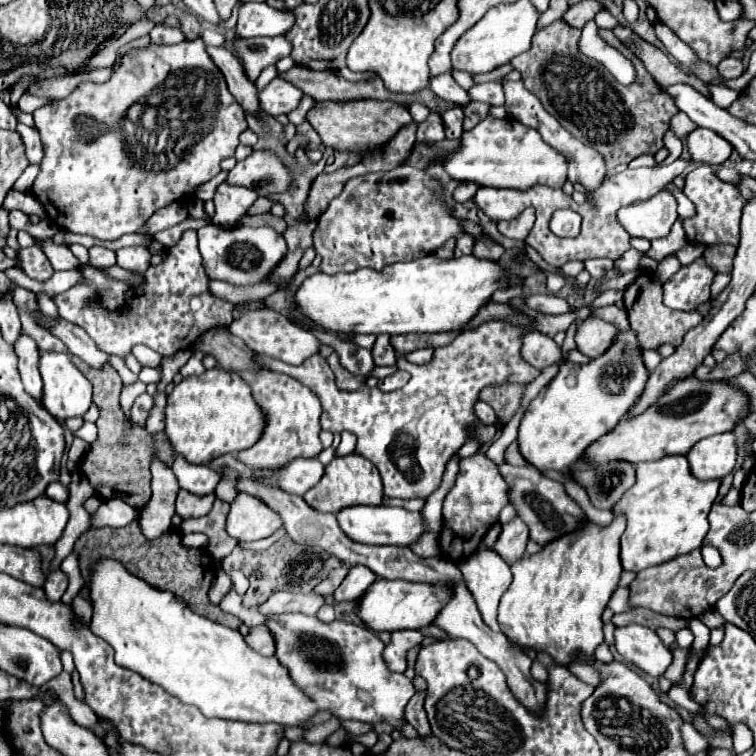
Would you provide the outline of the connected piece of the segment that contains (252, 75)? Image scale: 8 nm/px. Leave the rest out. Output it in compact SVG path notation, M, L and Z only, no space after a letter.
M236 37L232 41L236 55L244 67L246 77L254 83L262 69L268 65L276 65L278 59L288 57L292 51L292 45L286 41L286 37L252 37L252 39L242 39Z

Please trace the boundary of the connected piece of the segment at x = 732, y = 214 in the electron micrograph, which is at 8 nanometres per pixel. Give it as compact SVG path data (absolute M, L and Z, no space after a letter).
M700 165L686 175L686 185L682 191L696 205L696 217L684 219L684 229L686 229L686 235L692 243L704 243L704 245L732 243L732 245L738 245L740 213L742 213L746 199L740 195L736 185L720 181L710 165Z

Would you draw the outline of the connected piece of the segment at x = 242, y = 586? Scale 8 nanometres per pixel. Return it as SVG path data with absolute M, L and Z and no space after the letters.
M230 571L230 577L232 577L232 583L234 583L234 589L238 589L238 593L244 595L246 589L248 589L246 575L242 571Z

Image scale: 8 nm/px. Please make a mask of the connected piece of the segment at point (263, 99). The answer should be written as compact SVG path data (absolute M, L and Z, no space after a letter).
M274 77L270 85L260 91L260 107L266 115L272 115L272 117L282 115L282 113L288 115L290 111L298 107L302 95L304 93L290 81L282 77Z

